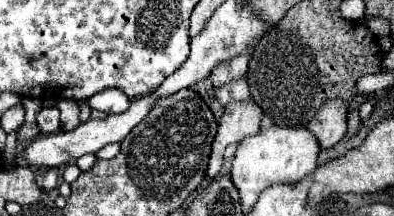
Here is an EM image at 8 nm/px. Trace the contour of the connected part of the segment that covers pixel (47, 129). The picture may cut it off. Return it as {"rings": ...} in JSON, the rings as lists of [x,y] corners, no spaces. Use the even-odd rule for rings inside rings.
{"rings":[[[43,107],[37,115],[37,123],[41,133],[55,133],[61,123],[59,123],[59,109],[57,107]]]}

